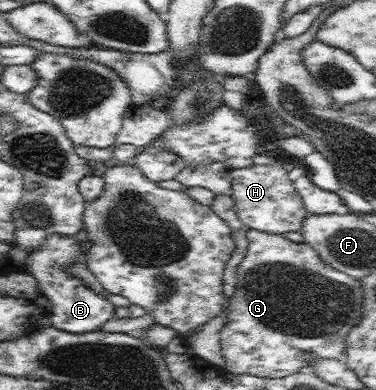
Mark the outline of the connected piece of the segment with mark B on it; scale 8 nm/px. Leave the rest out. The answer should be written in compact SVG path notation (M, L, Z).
M52 234L39 247L29 252L26 273L37 279L44 295L51 301L52 326L70 333L88 333L102 329L103 323L115 315L115 305L90 290L82 280L64 272L64 267L84 260L84 251L74 236Z

